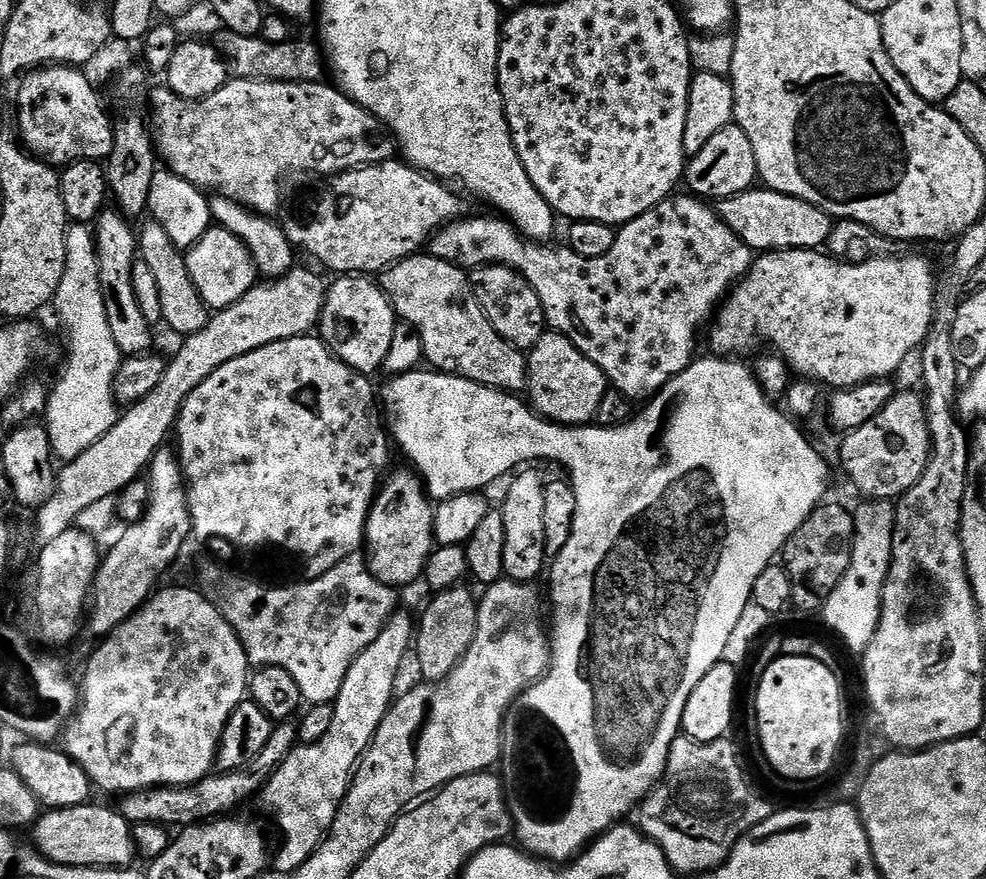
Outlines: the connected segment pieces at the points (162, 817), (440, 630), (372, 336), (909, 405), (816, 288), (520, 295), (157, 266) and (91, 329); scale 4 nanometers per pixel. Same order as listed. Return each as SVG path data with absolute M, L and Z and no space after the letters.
M277 723L270 734L270 742L266 742L258 758L246 762L246 766L229 772L217 771L183 788L144 788L141 792L125 792L119 797L118 811L131 825L154 822L172 830L183 830L191 828L193 824L227 817L235 813L232 812L235 808L242 807L251 796L259 797L263 793L274 770L278 770L278 766L286 762L286 758L296 748L299 738L300 729L295 723Z
M465 586L447 588L435 593L424 608L414 632L414 656L425 681L445 680L470 650L478 630L478 596Z
M344 274L327 285L318 335L335 356L355 372L373 374L384 366L390 337L398 322L395 310L375 279L364 274Z
M897 391L890 398L890 402L886 402L886 406L882 406L882 410L878 410L878 414L870 418L870 422L866 422L866 426L858 426L858 430L847 433L841 439L844 441L840 444L840 464L844 467L849 482L861 492L861 497L896 502L907 494L910 486L914 486L922 478L928 459L932 456L932 439L923 395L916 392Z
M786 248L775 252L765 252L757 255L752 261L752 268L736 283L735 288L724 297L707 333L708 340L717 357L740 358L743 352L756 348L759 344L773 344L775 351L784 357L789 368L797 377L815 382L817 385L829 384L829 389L839 390L853 388L859 384L865 384L871 380L887 380L895 377L895 372L904 364L908 355L915 353L923 345L932 328L932 315L936 305L936 290L938 287L938 272L932 269L932 264L924 256L876 256L849 262L843 258L837 258L831 254L814 248Z
M491 264L471 269L470 279L478 302L496 333L515 348L531 350L538 338L542 338L546 325L542 302L538 302L538 294L534 294L526 278L522 278L520 273L505 264Z
M154 219L147 221L148 225L138 232L138 256L150 266L150 271L154 274L158 295L162 301L162 321L172 332L177 332L180 338L198 334L202 326L206 326L210 310L206 302L198 294L198 286L190 278L190 270L185 253L178 246L174 246L173 240L166 235L166 230L158 226Z
M87 224L68 225L66 270L62 282L58 282L55 308L68 335L68 361L60 381L51 385L46 427L53 453L67 462L98 442L98 438L115 426L122 415L114 390L122 353L118 350L118 342L114 342L114 334L110 334L110 322L106 322L106 302L102 302L102 282L98 278L96 237Z

